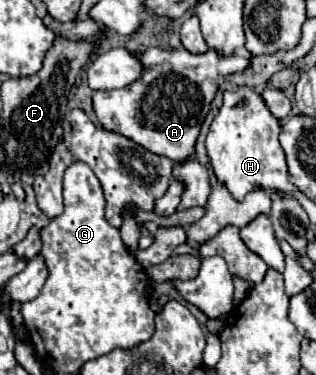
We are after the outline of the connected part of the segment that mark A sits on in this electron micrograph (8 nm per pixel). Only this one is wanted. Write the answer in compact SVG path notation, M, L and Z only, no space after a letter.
M154 46L140 52L138 60L142 62L142 68L144 68L142 76L136 82L128 84L128 88L94 92L94 96L92 96L94 112L106 130L118 132L118 134L134 140L136 144L144 146L146 150L166 156L174 162L184 162L194 154L196 138L200 134L200 124L202 124L204 116L208 114L214 94L218 90L218 76L222 80L224 76L244 70L250 64L248 58L238 56L238 54L224 56L224 54L218 54L216 50L208 50L204 54L192 54L184 48L174 50L174 48L154 48Z

